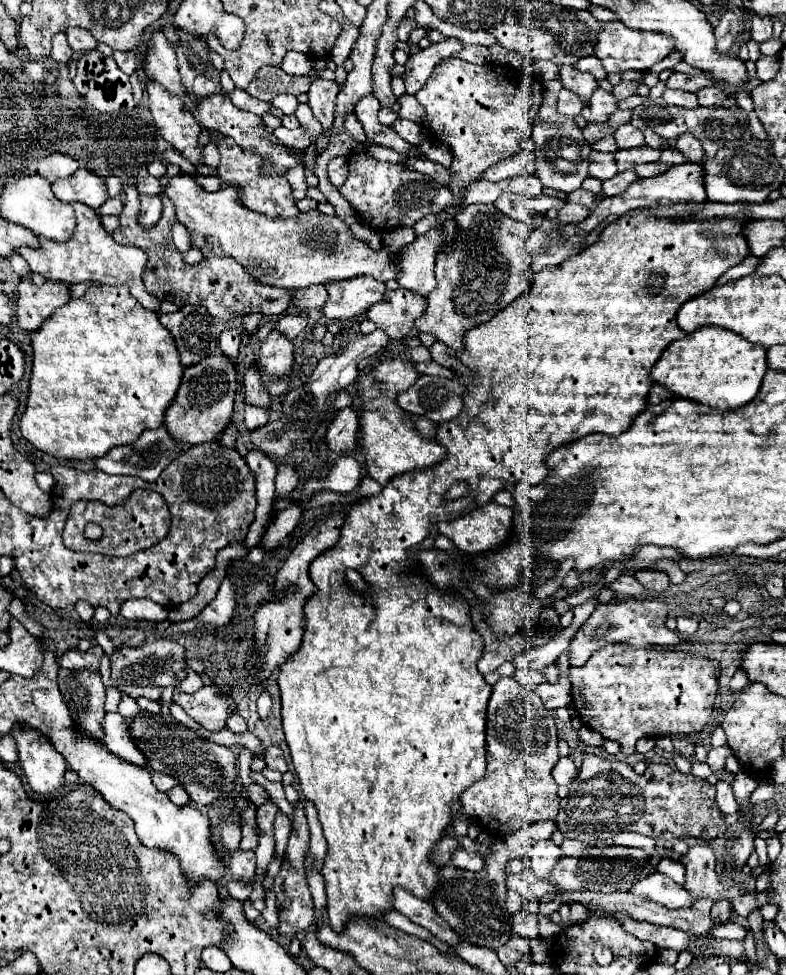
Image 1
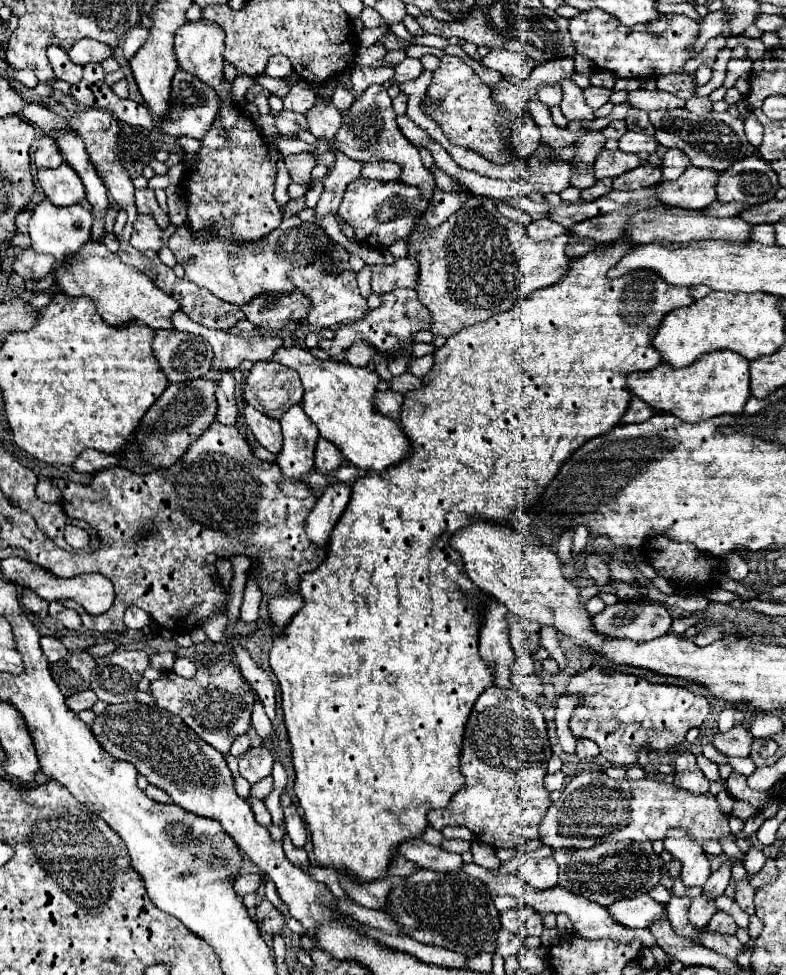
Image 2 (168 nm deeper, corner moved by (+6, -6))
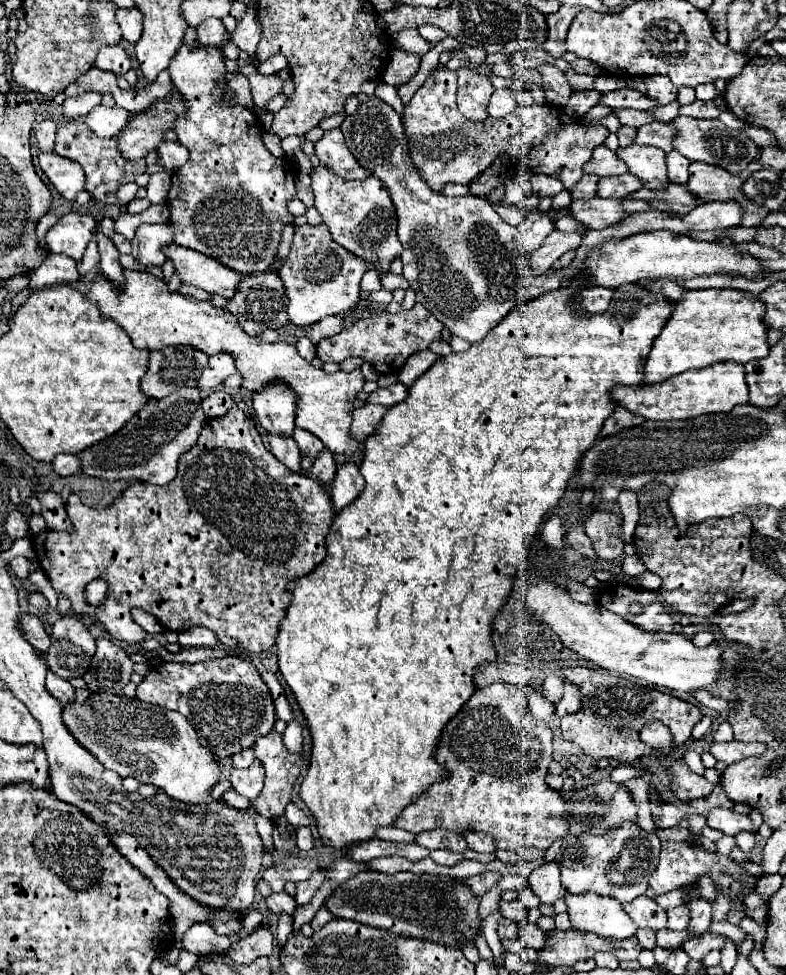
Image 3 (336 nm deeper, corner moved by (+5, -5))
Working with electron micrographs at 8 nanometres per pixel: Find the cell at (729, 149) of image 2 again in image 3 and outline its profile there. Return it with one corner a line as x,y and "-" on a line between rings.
679,115
669,123
677,129
673,147
679,153
683,153
689,161
711,163
711,165
727,169
729,173
741,173
759,153
757,145
753,141
749,141
749,137
743,131
733,131
733,129
725,127
719,119
693,119
693,117

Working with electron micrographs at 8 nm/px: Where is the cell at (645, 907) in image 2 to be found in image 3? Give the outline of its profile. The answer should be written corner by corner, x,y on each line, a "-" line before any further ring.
595,893
565,895
569,907
569,919
573,929
591,931
601,937
627,939
633,937
637,925
623,911
621,903
613,897
601,897

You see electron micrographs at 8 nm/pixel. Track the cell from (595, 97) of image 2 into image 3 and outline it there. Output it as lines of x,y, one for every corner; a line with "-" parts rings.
573,71
567,73
567,79
569,79
569,85
573,87
573,91
593,89
593,81
595,81
593,75
579,75
579,73
573,73

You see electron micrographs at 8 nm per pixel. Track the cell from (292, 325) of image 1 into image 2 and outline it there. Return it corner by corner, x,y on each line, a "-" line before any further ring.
184,312
176,314
174,326
178,330
202,336
212,346
212,350
214,350
212,370
216,370
216,372
234,372
240,366
240,362
244,362
244,360
250,360
250,362
268,360
272,356
272,350
276,350
278,346
284,344
282,338
278,338
274,334
244,338
244,336
236,336
226,330
210,330
210,328
204,328
200,324
192,322

